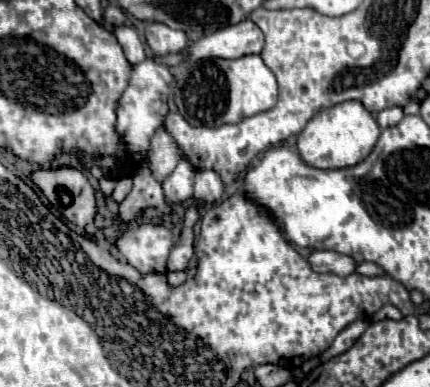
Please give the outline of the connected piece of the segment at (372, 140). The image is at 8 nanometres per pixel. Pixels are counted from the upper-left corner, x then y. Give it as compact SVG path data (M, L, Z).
M344 101L328 111L314 115L304 131L300 131L296 147L304 163L316 169L344 169L364 161L374 149L380 137L380 127L372 113L368 113L358 101Z

